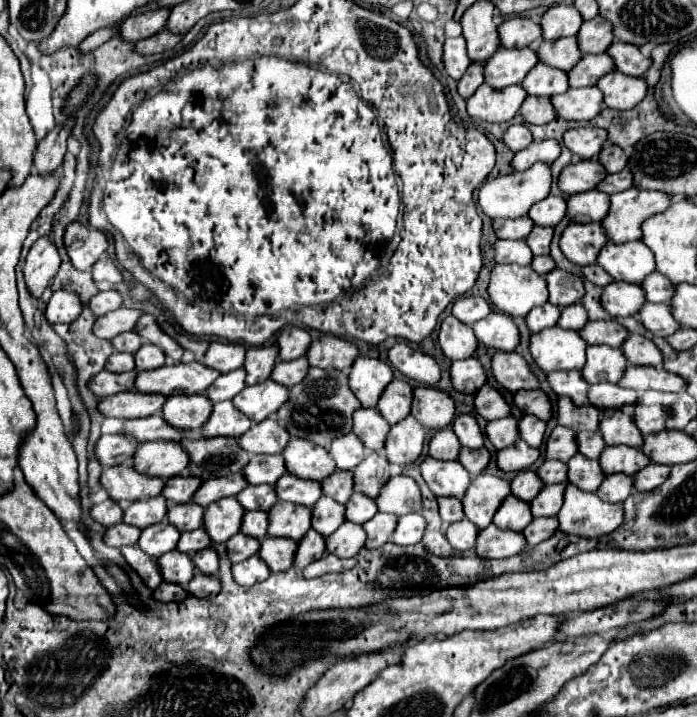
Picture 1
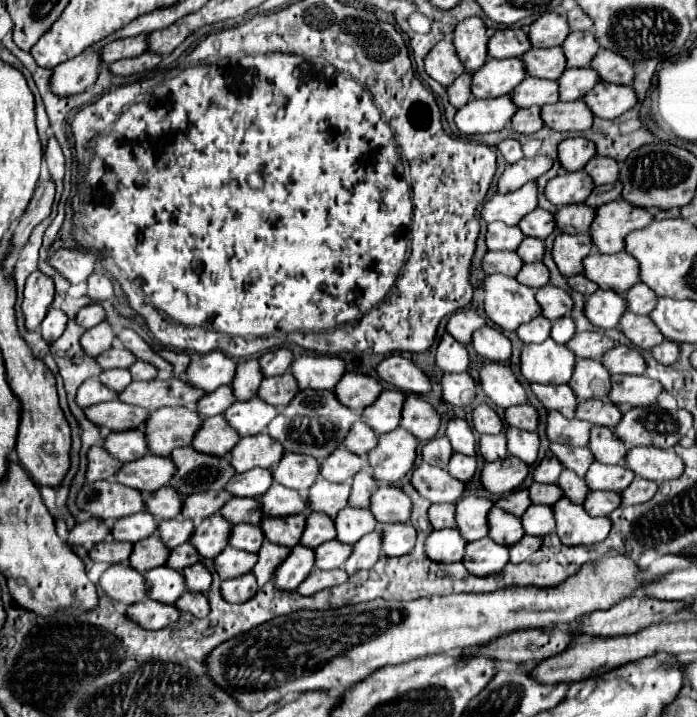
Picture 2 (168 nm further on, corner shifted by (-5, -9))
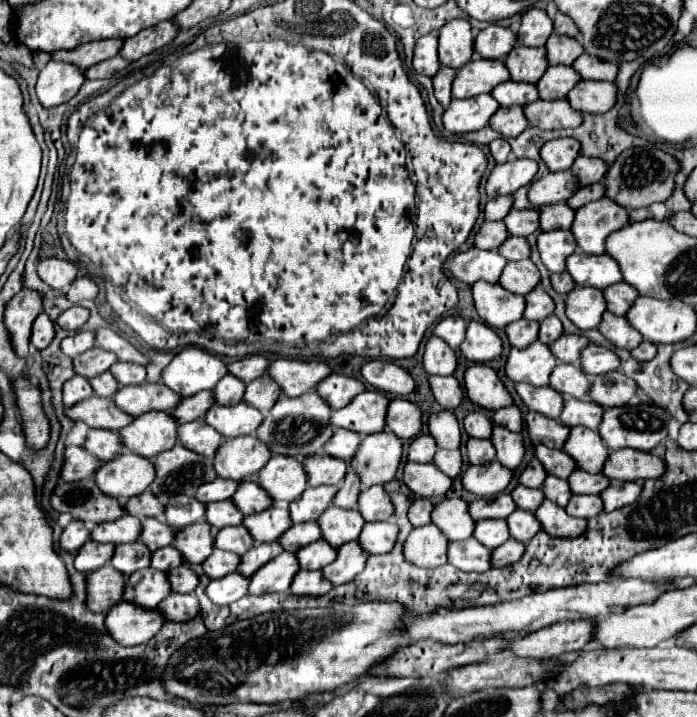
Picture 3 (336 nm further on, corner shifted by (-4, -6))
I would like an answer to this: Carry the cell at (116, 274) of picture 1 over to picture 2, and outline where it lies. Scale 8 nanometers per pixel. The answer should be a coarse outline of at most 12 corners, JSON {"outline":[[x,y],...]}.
{"outline":[[102,273],[86,281],[86,295],[104,301],[114,295],[112,283]]}

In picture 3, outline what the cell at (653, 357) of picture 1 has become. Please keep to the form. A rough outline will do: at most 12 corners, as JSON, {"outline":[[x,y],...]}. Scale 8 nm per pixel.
{"outline":[[589,344],[581,356],[587,374],[607,374],[621,366],[613,350]]}

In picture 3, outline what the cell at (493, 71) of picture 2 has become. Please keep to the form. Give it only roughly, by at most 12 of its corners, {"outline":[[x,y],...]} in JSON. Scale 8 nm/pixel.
{"outline":[[471,60],[453,82],[473,98],[511,80],[503,60]]}

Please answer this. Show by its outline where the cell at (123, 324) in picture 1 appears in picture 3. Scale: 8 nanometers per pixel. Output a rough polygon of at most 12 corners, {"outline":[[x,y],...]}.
{"outline":[[75,332],[61,350],[75,358],[95,344],[93,332]]}

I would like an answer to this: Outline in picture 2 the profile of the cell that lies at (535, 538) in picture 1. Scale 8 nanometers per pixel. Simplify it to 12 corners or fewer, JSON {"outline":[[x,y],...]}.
{"outline":[[524,535],[510,547],[510,563],[524,563],[542,537]]}

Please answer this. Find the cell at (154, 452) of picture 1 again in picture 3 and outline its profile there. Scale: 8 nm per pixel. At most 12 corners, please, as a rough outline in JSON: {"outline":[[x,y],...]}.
{"outline":[[125,452],[105,462],[97,486],[127,500],[155,480],[155,466]]}

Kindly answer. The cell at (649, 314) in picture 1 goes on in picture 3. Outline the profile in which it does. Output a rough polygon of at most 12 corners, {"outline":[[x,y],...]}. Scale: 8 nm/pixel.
{"outline":[[603,314],[599,330],[619,348],[633,350],[643,336],[625,316]]}

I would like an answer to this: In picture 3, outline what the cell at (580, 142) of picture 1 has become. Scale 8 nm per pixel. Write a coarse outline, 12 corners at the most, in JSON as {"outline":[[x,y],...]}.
{"outline":[[575,138],[543,144],[541,158],[551,172],[569,170],[581,150]]}

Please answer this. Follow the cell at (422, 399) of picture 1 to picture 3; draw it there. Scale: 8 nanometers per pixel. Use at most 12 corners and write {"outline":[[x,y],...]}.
{"outline":[[393,398],[387,426],[403,440],[423,428],[423,412],[409,400]]}

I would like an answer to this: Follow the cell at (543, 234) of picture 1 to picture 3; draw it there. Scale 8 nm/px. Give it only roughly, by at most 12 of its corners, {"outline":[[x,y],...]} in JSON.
{"outline":[[507,238],[499,254],[507,260],[531,256],[527,238]]}

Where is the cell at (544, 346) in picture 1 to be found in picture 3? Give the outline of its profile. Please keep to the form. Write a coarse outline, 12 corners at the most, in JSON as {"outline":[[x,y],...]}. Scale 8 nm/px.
{"outline":[[537,340],[511,348],[513,382],[547,386],[557,358]]}

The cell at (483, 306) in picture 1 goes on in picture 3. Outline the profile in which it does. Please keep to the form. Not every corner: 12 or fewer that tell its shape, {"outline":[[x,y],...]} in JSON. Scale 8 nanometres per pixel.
{"outline":[[447,316],[435,336],[459,348],[467,330],[465,318]]}

